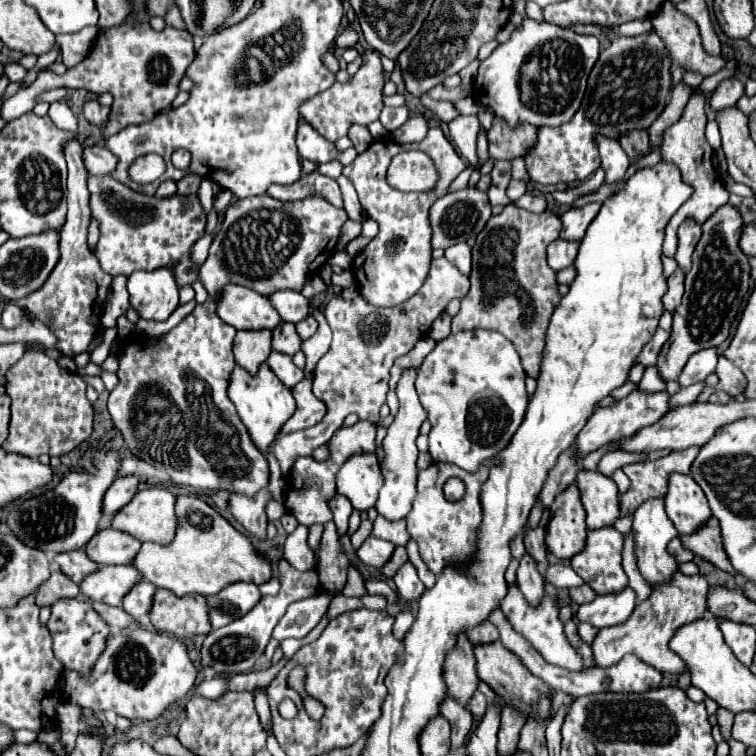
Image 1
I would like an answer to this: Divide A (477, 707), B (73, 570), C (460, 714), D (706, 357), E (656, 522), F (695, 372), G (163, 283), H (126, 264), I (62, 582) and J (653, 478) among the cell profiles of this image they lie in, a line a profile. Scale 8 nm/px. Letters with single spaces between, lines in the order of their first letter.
A
B
C
D F
E
G
H
I
J

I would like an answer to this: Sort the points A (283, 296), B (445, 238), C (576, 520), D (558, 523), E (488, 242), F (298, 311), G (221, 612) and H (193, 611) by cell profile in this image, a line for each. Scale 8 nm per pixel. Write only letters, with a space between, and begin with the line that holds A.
A F
B
C D
E
G
H

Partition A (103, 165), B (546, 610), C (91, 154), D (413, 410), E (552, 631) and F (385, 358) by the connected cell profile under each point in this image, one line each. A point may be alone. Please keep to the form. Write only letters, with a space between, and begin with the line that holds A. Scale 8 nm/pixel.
A C
B E
D
F

